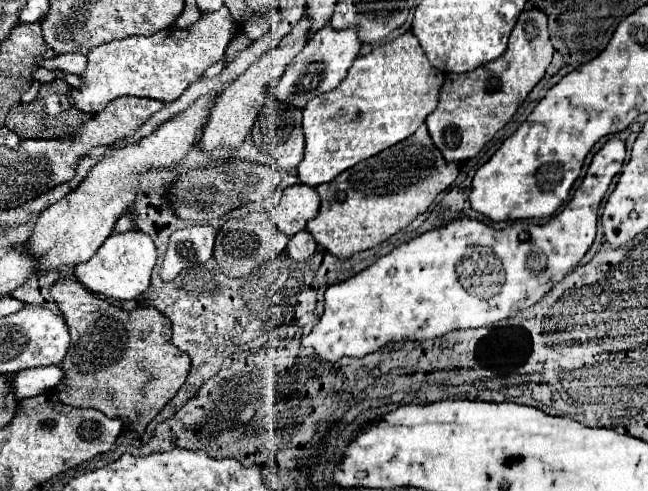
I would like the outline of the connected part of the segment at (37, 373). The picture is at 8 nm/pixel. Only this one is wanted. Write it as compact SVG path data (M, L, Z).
M57 365L23 369L17 375L13 375L11 387L13 387L17 401L21 401L21 399L35 397L53 389L61 381L61 377L63 377L63 371Z

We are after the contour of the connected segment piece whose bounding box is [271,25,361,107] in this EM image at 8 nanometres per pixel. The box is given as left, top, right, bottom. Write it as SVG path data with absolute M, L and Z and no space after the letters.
M325 25L313 35L311 41L307 41L303 51L295 55L293 61L287 65L281 81L271 87L271 99L295 107L305 107L311 99L333 91L343 81L347 69L353 65L353 59L359 55L359 51L361 51L361 43L357 39L355 27L333 31L331 25Z

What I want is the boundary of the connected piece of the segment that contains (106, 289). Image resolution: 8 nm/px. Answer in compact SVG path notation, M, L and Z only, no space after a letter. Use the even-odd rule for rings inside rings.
M137 229L113 233L89 261L75 265L75 277L85 289L93 293L113 299L135 299L149 287L149 277L155 267L155 259L157 247L147 233Z

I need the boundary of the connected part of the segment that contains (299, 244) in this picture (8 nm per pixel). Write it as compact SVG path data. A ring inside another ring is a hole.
M299 231L295 233L289 243L287 243L287 255L293 259L293 261L305 261L309 259L313 253L317 251L317 243L315 239L311 237L309 231Z

